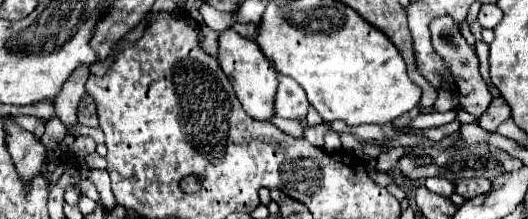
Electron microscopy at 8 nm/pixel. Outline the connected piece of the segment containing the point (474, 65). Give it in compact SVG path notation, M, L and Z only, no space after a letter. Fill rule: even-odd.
M439 16L431 22L429 26L431 30L431 44L433 44L433 50L441 56L445 68L453 74L455 78L455 84L457 84L457 92L459 92L459 104L463 106L463 110L467 110L469 114L473 114L475 118L481 116L489 102L491 102L491 92L487 90L487 84L485 80L481 78L479 74L479 58L475 54L475 48L467 44L467 40L463 38L459 26L455 24L455 20L451 16Z

